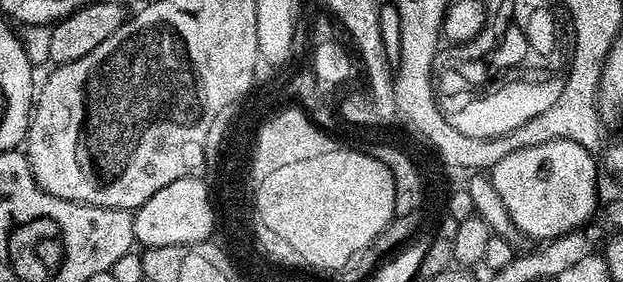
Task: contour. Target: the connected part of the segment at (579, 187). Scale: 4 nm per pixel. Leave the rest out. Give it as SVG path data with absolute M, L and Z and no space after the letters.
M548 140L544 144L520 148L504 156L504 160L500 160L500 164L489 171L488 177L520 234L527 239L551 240L563 234L581 231L586 226L585 222L593 216L594 209L598 206L598 172L600 173L599 163L594 163L594 157L591 150L584 148L584 144L576 144L576 140Z

